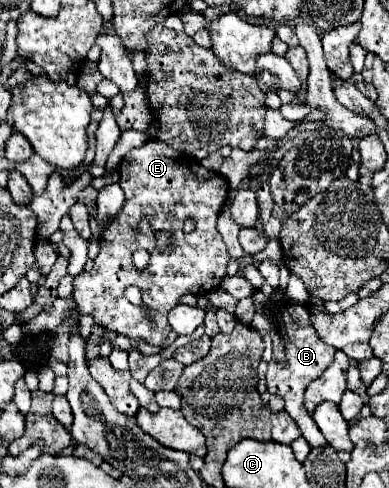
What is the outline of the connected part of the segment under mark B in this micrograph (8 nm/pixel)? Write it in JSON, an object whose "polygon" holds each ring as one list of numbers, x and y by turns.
{"polygon":[[280,301,280,303,272,305,270,311,272,311,272,319,276,323,276,329,280,333,286,357,284,357,284,361,274,361,274,359,268,361,268,373,266,373,268,393,284,399,284,409,298,423,302,437,310,443,310,447,324,447,326,439,320,435,320,429,316,427,314,419,308,415,308,411,304,407,304,391,306,391,308,383,314,381,316,377,320,377,324,373,324,369,332,363,336,349,326,345,320,339,320,335,316,333,314,325,310,321,310,309,306,309,302,303]]}

